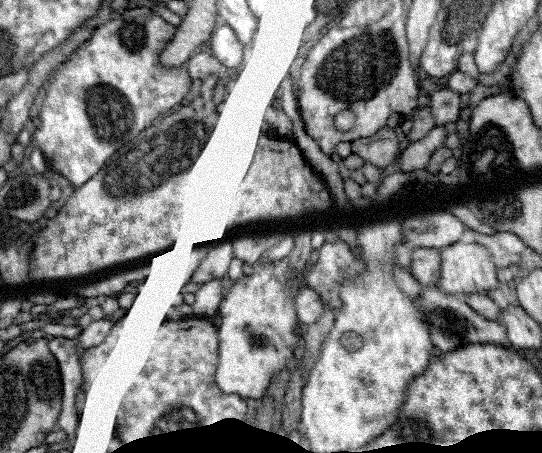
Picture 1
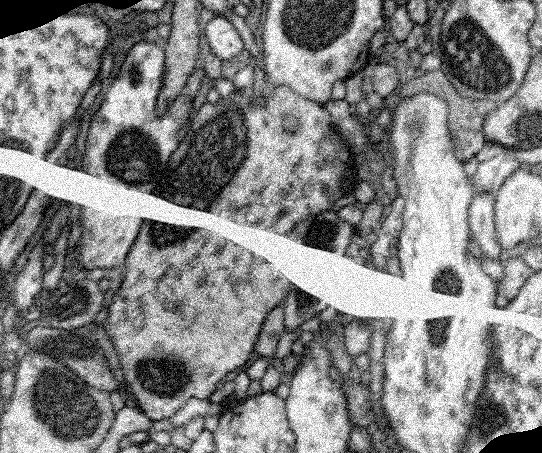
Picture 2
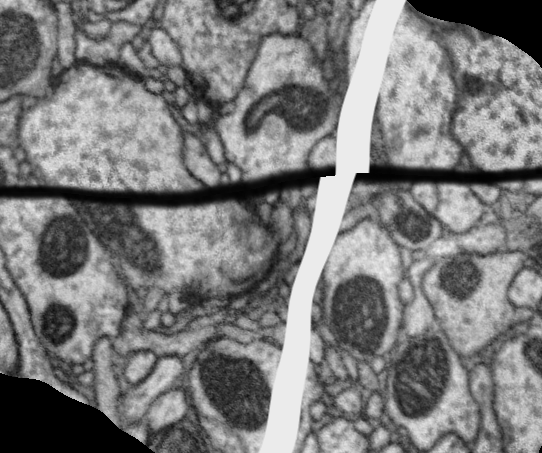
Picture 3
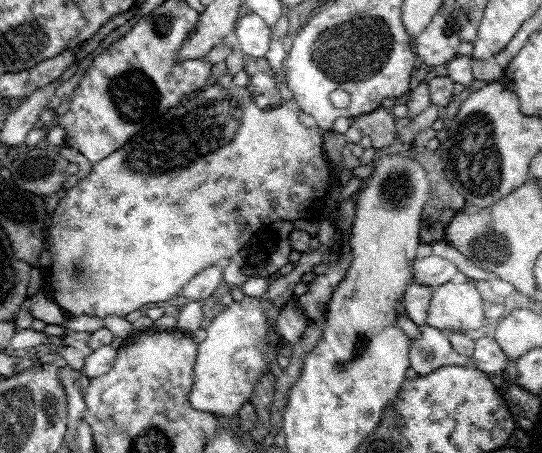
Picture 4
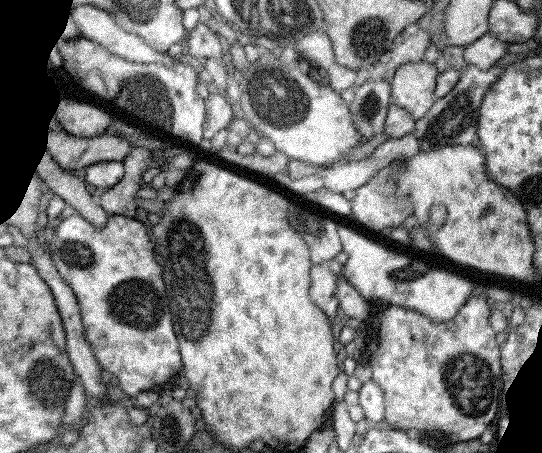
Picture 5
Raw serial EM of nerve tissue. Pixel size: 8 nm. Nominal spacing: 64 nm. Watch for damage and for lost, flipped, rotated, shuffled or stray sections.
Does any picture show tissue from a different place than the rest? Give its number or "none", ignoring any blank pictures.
none

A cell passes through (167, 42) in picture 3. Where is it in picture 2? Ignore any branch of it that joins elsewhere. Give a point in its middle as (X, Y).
(202, 452)

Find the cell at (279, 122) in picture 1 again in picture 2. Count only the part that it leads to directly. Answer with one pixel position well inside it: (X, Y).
(243, 79)

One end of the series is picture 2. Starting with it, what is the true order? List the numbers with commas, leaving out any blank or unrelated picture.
2, 4, 1, 5, 3

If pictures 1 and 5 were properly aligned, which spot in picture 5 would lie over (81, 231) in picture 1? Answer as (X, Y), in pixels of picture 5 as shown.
(224, 377)

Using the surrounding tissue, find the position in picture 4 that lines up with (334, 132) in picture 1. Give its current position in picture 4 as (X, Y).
(328, 109)

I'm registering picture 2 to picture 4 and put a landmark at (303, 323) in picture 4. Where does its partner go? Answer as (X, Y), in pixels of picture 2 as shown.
(374, 331)

